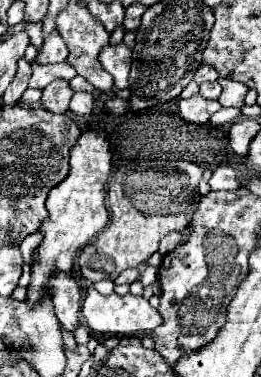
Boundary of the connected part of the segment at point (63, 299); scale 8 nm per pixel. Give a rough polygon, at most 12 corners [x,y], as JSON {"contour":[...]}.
{"contour":[[54,276],[52,302],[62,328],[78,326],[80,290]]}

